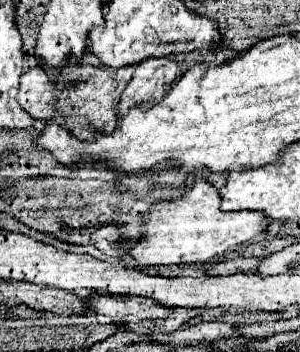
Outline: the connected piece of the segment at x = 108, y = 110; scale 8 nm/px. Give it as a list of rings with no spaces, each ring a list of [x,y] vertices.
[[[69,61],[69,65],[63,67],[59,73],[59,83],[51,83],[47,71],[41,65],[37,65],[21,77],[17,101],[33,119],[39,119],[43,123],[55,121],[61,127],[71,129],[71,133],[79,141],[95,141],[97,133],[111,133],[115,129],[117,103],[133,71],[135,65],[111,69],[103,65],[91,67],[77,61]]]

